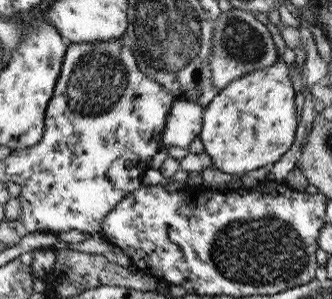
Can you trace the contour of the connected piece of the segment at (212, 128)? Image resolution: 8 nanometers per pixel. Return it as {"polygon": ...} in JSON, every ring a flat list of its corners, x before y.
{"polygon":[[268,22,265,27,276,48,276,61,264,69,252,70,233,79,203,108,198,137,213,167,225,174,239,175,277,162,287,152,295,135,296,85,290,81,287,64,282,59,286,44,274,24]]}

